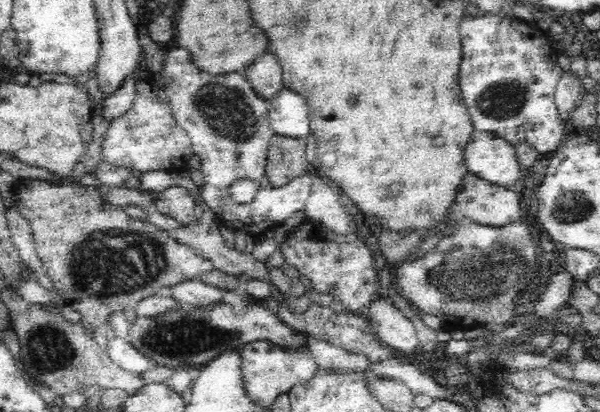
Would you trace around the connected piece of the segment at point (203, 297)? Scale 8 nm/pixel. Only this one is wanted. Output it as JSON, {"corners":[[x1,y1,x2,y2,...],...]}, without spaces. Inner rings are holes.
{"corners":[[198,279,193,281,185,281,179,285,169,287,171,296,179,303,189,304,198,307,198,309,211,309,217,303,224,303,227,290,217,289,201,283]]}

